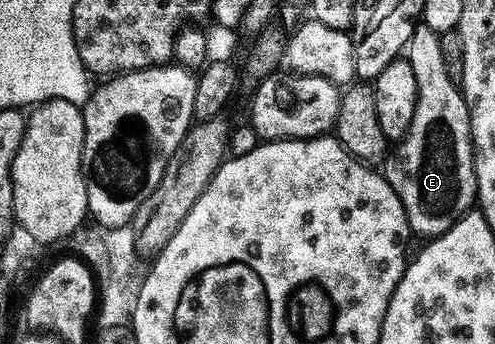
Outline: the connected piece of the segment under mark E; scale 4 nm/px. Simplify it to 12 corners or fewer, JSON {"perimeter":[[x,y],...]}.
{"perimeter":[[440,34],[404,57],[416,111],[384,162],[411,234],[439,237],[476,201],[470,106]]}

